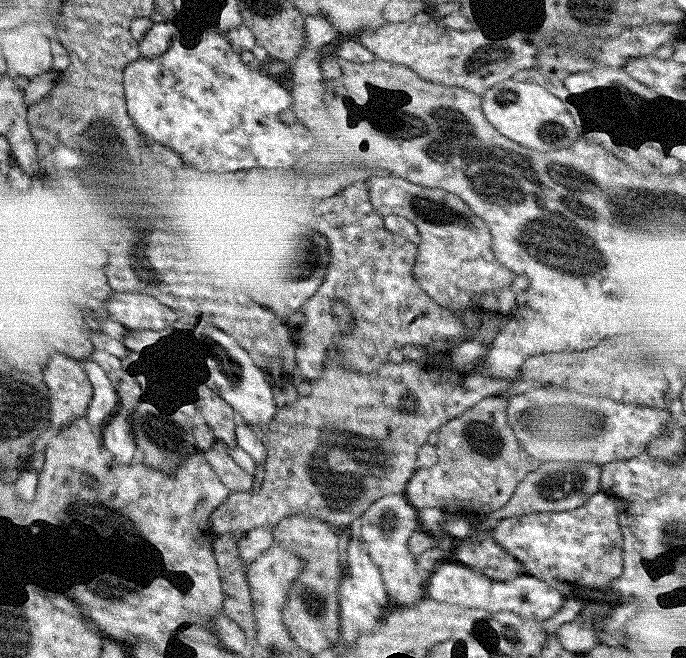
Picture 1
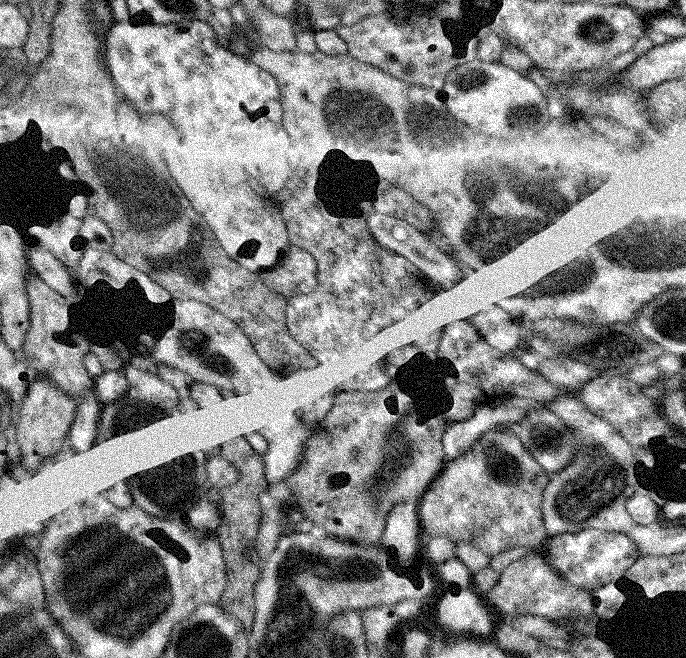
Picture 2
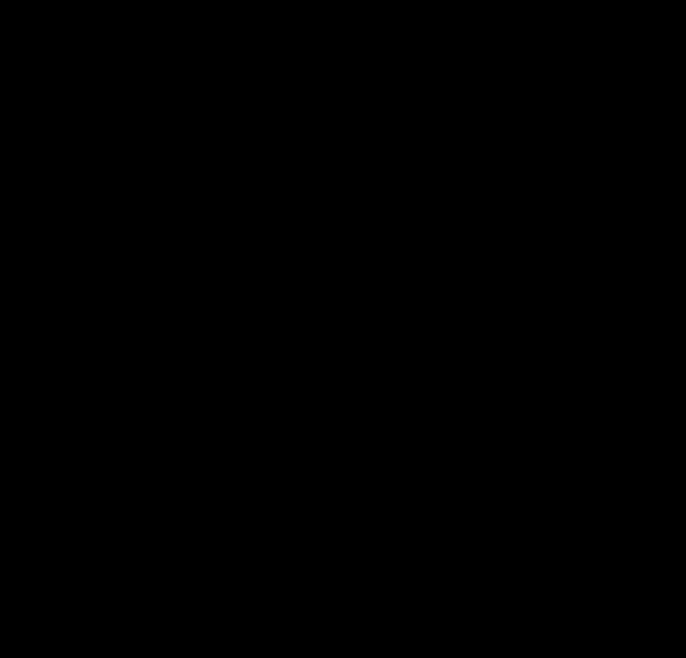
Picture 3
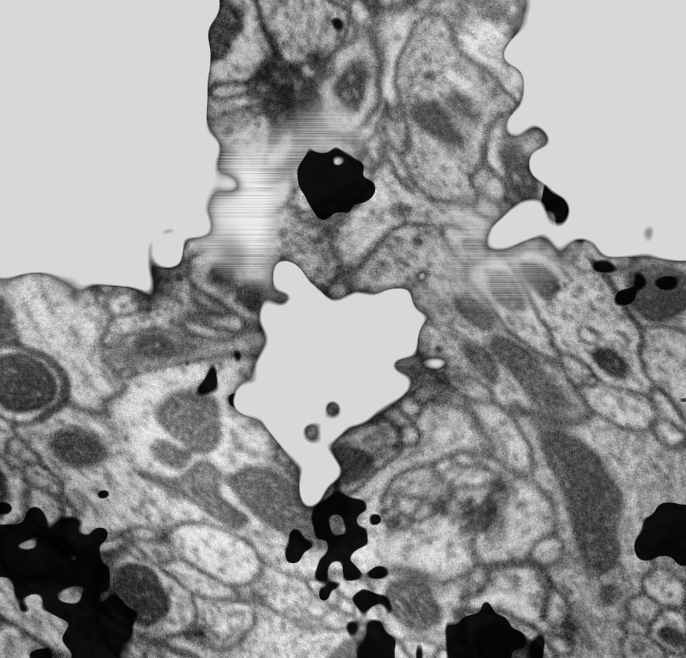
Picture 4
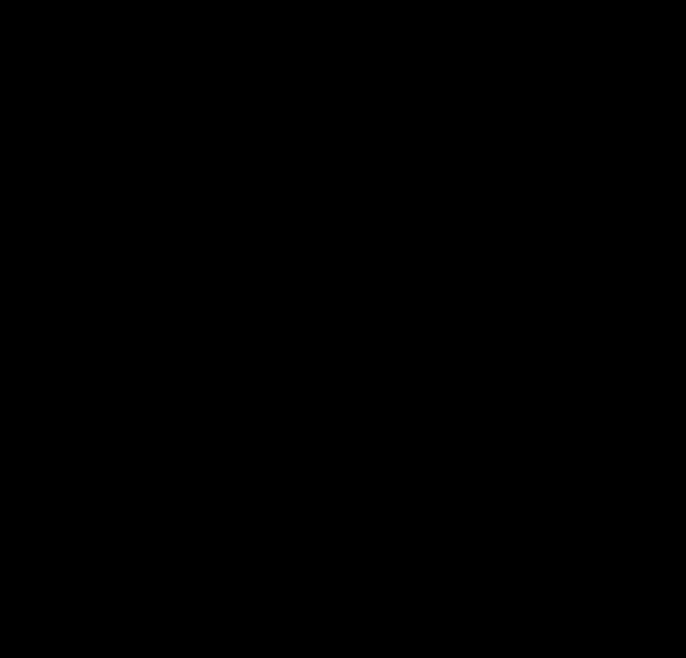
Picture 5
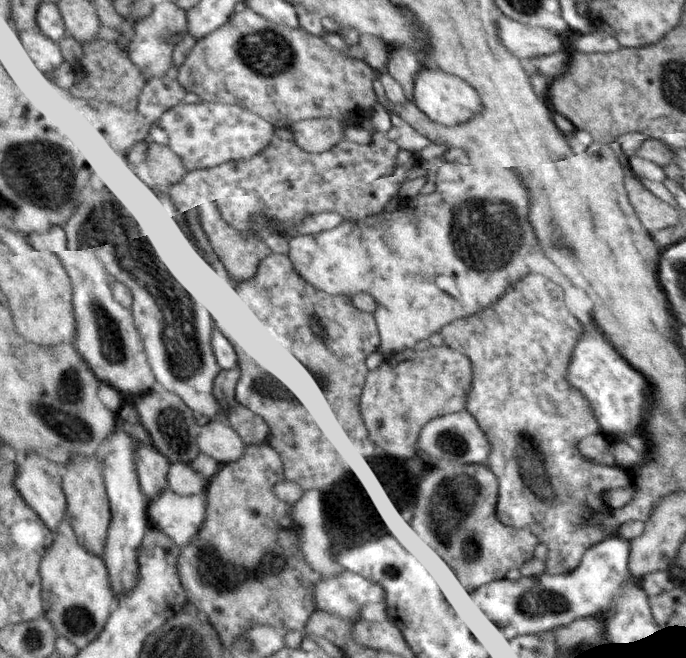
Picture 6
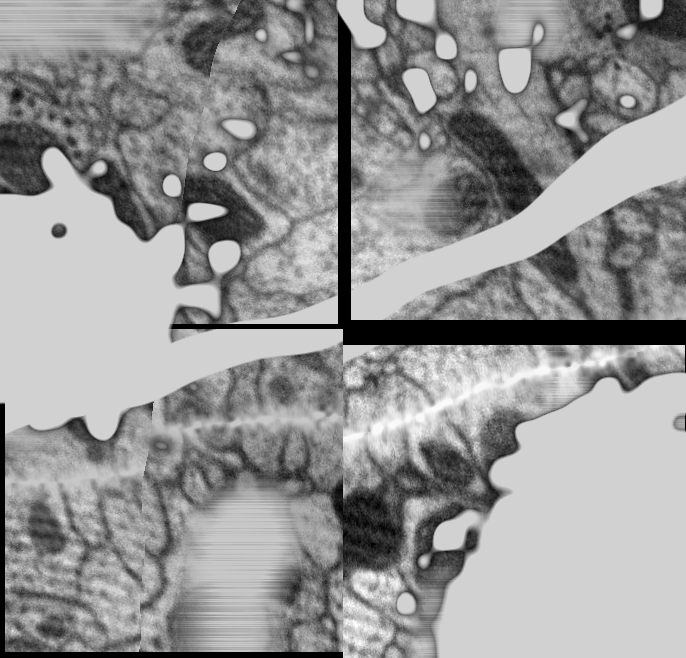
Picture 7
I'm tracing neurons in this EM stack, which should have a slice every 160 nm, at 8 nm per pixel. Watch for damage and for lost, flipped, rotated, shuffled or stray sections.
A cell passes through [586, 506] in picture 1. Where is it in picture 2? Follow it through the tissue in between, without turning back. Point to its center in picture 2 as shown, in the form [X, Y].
[593, 559]

